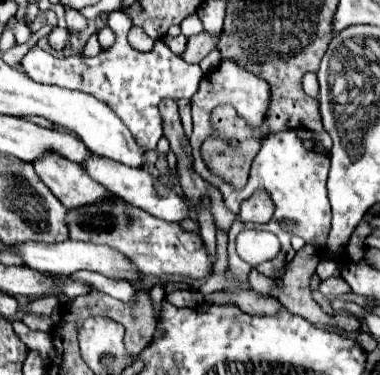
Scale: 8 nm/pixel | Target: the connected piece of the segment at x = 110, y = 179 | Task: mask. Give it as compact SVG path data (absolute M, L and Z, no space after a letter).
M89 156L89 160L85 162L85 166L81 164L81 168L93 178L97 180L101 186L105 186L109 192L113 192L115 196L123 198L125 202L133 204L133 206L139 206L143 208L145 212L153 214L155 218L161 218L161 220L167 220L167 222L179 222L183 218L189 216L189 206L187 202L177 196L169 186L161 184L159 192L157 192L157 182L155 178L145 170L145 168L129 168L125 164L117 164L115 160L109 160L105 156Z

